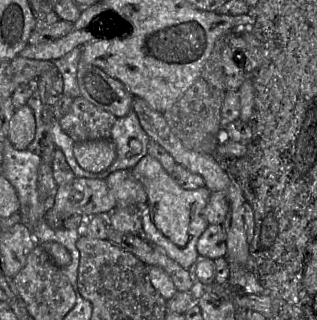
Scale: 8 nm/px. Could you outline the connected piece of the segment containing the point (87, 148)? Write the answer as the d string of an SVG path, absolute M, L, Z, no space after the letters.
M111 139L75 143L73 155L85 171L99 173L106 170L116 158L116 146Z

